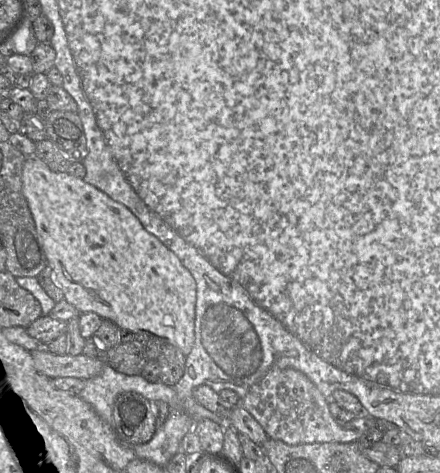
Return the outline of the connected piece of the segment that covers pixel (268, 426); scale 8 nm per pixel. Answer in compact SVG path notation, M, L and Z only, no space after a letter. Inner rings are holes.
M271 368L241 399L241 406L259 422L268 438L282 441L288 445L358 442L365 438L369 429L376 427L376 419L365 414L357 415L348 423L337 422L330 413L328 400L315 384L304 373L293 368Z

